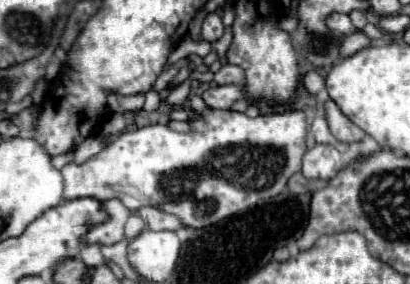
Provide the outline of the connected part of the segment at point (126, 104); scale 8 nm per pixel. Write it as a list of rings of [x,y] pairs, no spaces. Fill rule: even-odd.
[[[107,93],[107,105],[113,113],[125,113],[125,111],[141,111],[145,101],[143,93],[137,93],[133,97],[121,97],[119,93]]]

